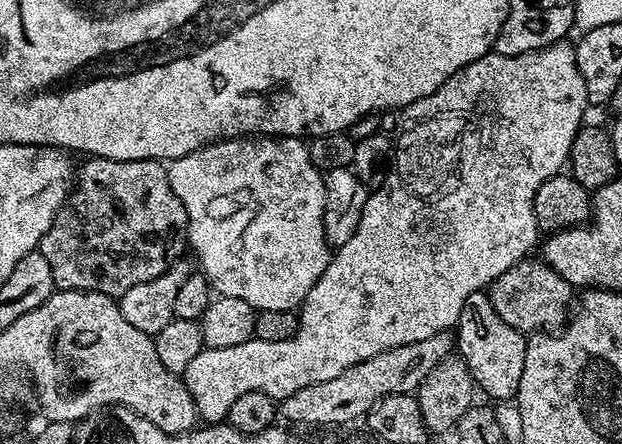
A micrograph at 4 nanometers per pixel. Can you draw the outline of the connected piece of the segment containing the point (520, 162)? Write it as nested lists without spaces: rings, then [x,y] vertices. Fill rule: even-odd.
[[[557,40],[547,48],[515,56],[505,56],[491,50],[476,62],[452,74],[452,78],[445,80],[432,94],[401,109],[399,116],[402,117],[398,120],[398,140],[396,136],[392,144],[392,159],[389,161],[388,171],[377,187],[367,195],[366,205],[360,214],[360,222],[356,226],[356,234],[352,234],[348,242],[337,245],[324,274],[318,279],[316,286],[308,290],[305,300],[300,305],[296,334],[292,334],[292,338],[284,342],[263,342],[263,340],[252,339],[248,342],[240,342],[240,346],[203,347],[202,352],[196,354],[192,362],[188,362],[188,370],[184,373],[186,389],[188,394],[192,394],[192,402],[196,406],[199,417],[206,422],[225,421],[232,402],[236,402],[240,394],[249,392],[263,392],[280,402],[288,394],[296,394],[296,390],[304,390],[304,386],[312,386],[316,382],[328,382],[328,378],[336,378],[336,374],[344,374],[348,366],[356,366],[356,362],[364,362],[384,350],[424,342],[424,338],[432,338],[432,334],[453,329],[460,318],[460,310],[464,310],[472,294],[489,289],[490,283],[500,278],[504,270],[508,270],[516,262],[527,259],[533,253],[530,251],[533,250],[534,243],[536,248],[540,240],[540,229],[534,213],[536,190],[540,190],[540,186],[548,182],[548,178],[559,175],[567,167],[570,147],[578,129],[583,127],[582,115],[585,114],[586,108],[588,109],[588,97],[584,78],[576,62],[574,44],[566,40]]]

